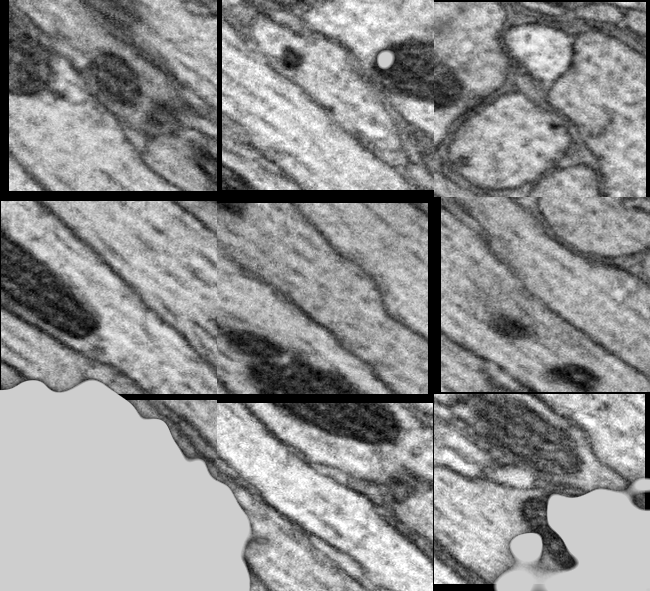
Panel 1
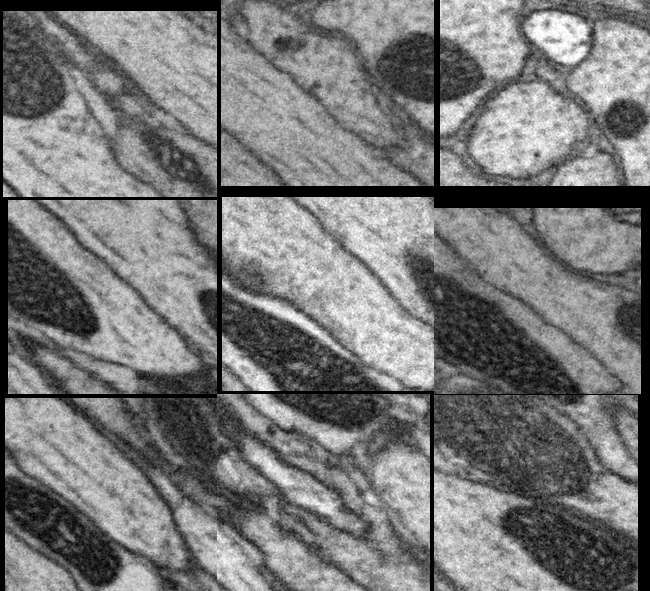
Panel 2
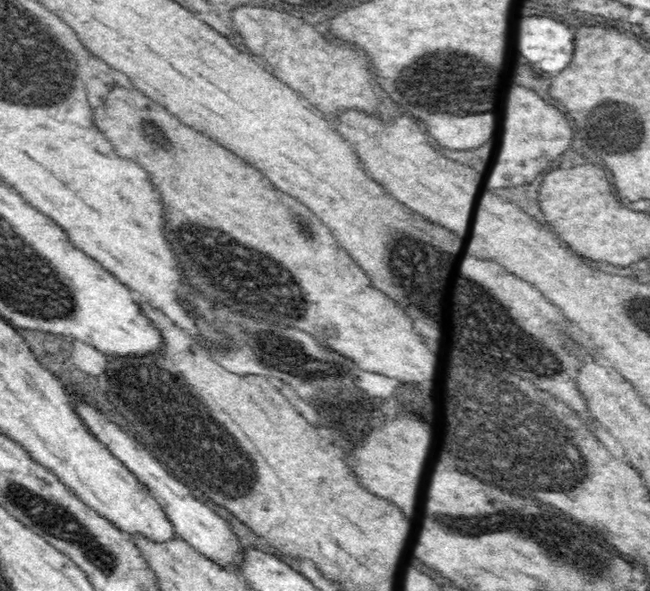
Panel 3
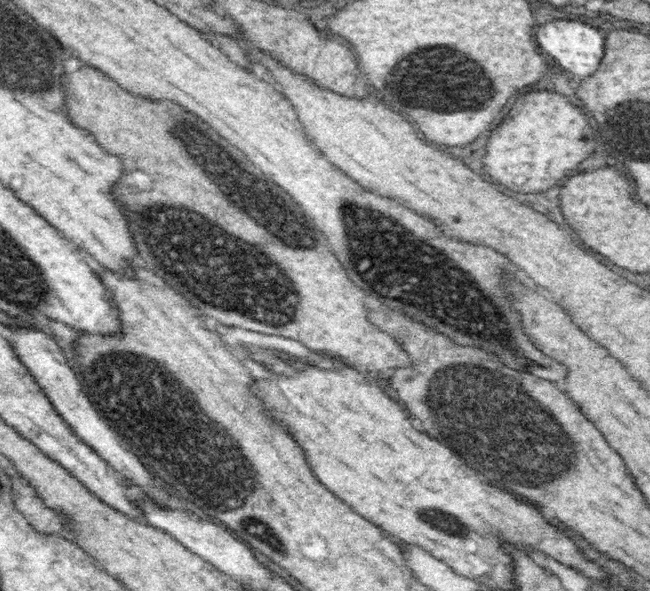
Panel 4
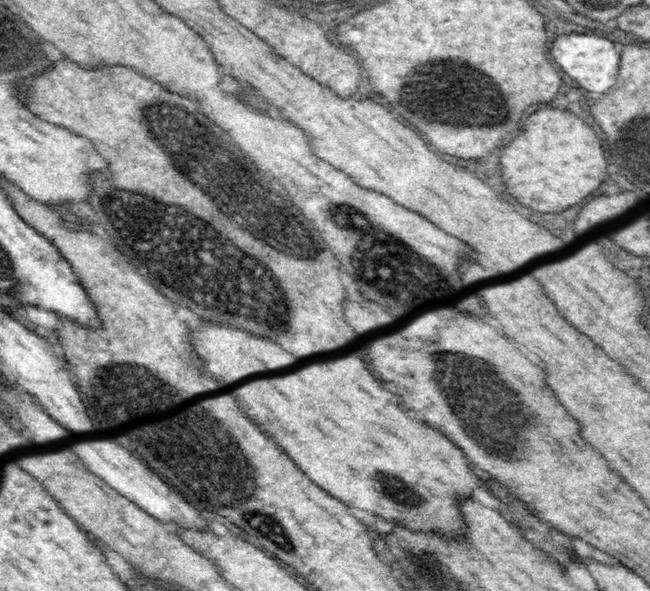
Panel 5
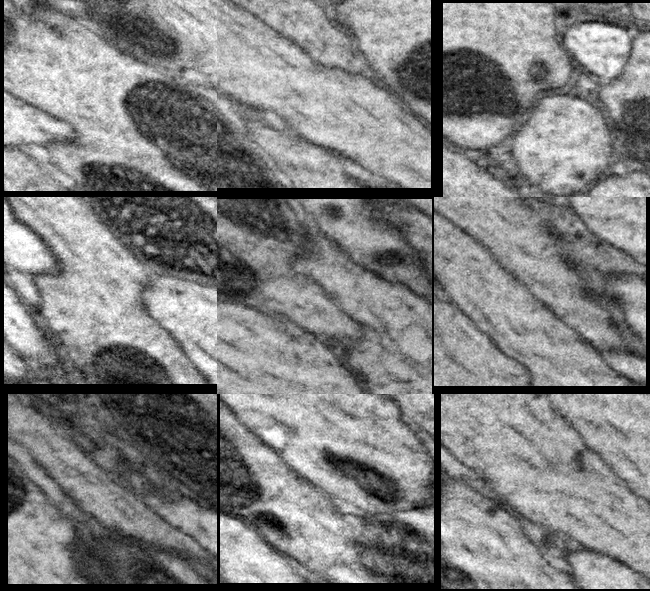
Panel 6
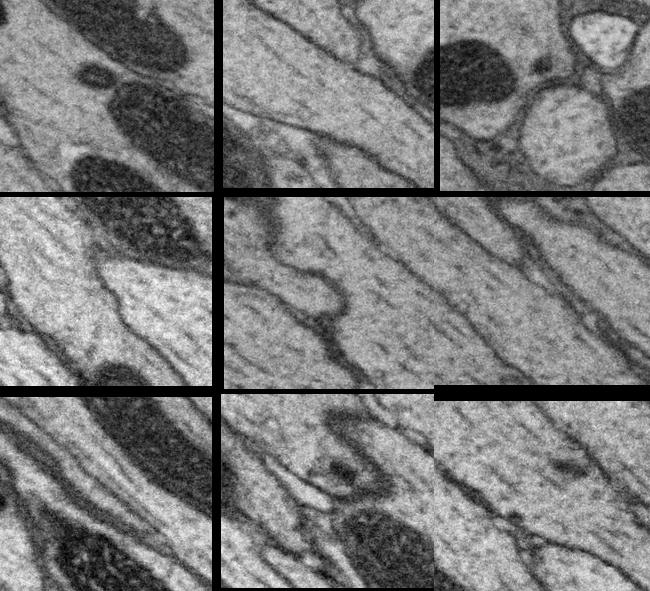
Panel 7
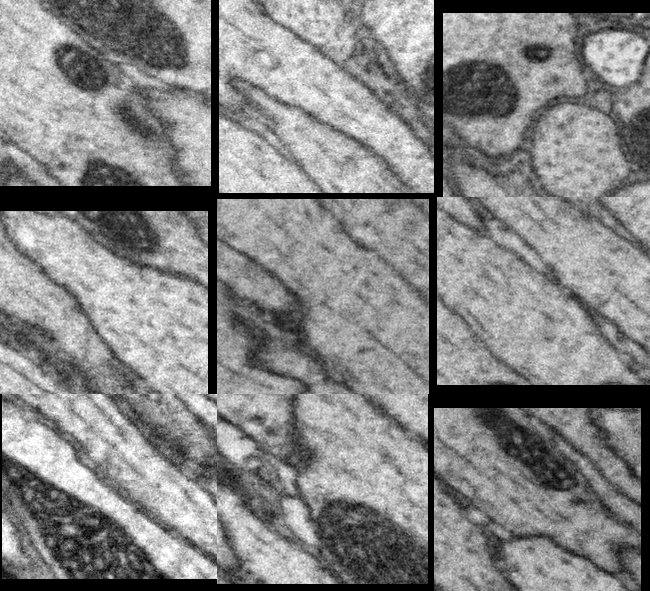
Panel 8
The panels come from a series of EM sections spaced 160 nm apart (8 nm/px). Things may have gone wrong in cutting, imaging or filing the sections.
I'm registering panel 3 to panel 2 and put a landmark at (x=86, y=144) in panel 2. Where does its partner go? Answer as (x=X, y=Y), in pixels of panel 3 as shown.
(x=92, y=136)

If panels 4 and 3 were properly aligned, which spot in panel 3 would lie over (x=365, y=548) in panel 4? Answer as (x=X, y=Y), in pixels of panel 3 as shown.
(x=388, y=553)

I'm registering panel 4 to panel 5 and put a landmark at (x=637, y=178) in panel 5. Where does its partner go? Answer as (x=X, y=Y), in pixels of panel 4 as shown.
(x=628, y=154)

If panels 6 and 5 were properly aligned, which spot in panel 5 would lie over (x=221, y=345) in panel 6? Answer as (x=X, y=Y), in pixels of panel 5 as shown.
(x=228, y=355)

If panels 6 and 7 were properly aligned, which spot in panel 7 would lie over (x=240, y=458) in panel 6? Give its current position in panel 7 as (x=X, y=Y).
(x=241, y=463)

